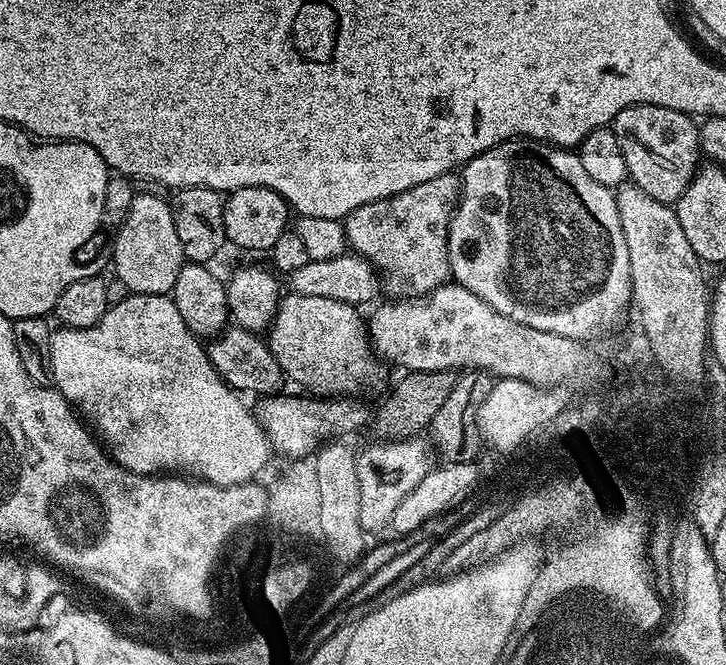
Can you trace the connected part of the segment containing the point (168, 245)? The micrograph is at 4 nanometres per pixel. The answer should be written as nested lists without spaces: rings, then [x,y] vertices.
[[[137,194],[134,202],[130,202],[130,214],[115,229],[116,241],[112,244],[110,264],[116,267],[116,276],[128,287],[129,293],[137,296],[167,296],[171,293],[174,282],[178,282],[180,267],[185,264],[186,257],[182,250],[182,242],[178,242],[178,229],[174,226],[172,205],[168,200],[163,200],[150,194]]]

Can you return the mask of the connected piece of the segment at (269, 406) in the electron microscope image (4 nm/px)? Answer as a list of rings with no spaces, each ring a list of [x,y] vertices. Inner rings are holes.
[[[269,394],[259,397],[254,404],[256,421],[264,428],[268,436],[268,446],[273,453],[281,452],[289,461],[300,459],[303,456],[317,451],[320,445],[331,441],[334,437],[347,437],[347,432],[356,432],[364,423],[369,423],[370,408],[363,404],[360,398],[317,398],[311,394],[300,394],[304,396],[284,396],[285,394]]]

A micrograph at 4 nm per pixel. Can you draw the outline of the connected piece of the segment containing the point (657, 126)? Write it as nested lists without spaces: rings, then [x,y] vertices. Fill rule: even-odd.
[[[635,104],[626,106],[626,110],[618,110],[610,127],[614,138],[618,138],[622,158],[626,158],[631,183],[646,190],[650,198],[675,205],[702,164],[697,121],[686,112],[670,110],[666,106]]]

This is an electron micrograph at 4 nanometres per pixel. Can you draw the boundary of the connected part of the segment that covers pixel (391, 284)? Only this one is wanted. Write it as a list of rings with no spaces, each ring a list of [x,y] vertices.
[[[447,172],[438,178],[430,178],[430,182],[421,182],[418,186],[410,186],[410,190],[402,190],[402,194],[394,194],[390,198],[366,202],[366,206],[358,206],[358,210],[351,212],[342,221],[344,233],[348,239],[347,247],[355,255],[366,258],[372,263],[377,273],[384,275],[383,287],[387,291],[389,288],[393,297],[424,296],[428,292],[434,291],[439,284],[449,283],[448,227],[452,221],[456,203],[459,201],[460,176]]]

